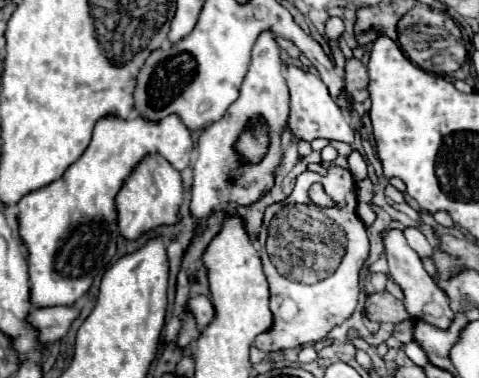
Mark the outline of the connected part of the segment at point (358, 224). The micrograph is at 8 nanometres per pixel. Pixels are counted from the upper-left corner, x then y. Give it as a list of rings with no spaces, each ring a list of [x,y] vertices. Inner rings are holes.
[[[329,166],[327,176],[319,176],[315,172],[303,172],[297,178],[291,196],[286,199],[285,204],[311,204],[309,200],[309,188],[313,182],[321,182],[325,192],[339,204],[337,208],[325,208],[323,212],[335,220],[347,234],[347,246],[345,246],[345,256],[341,266],[335,270],[333,276],[325,278],[323,282],[317,284],[299,284],[283,278],[271,258],[269,258],[266,248],[261,250],[261,260],[263,260],[263,271],[269,288],[271,288],[271,312],[273,312],[273,326],[265,334],[255,338],[255,346],[263,352],[273,352],[273,350],[285,350],[285,348],[299,348],[309,342],[317,342],[327,336],[327,332],[341,324],[345,318],[349,318],[357,306],[357,296],[359,296],[359,270],[369,256],[369,238],[365,232],[365,224],[359,220],[355,208],[357,208],[357,182],[353,174],[347,168],[341,166]]]

